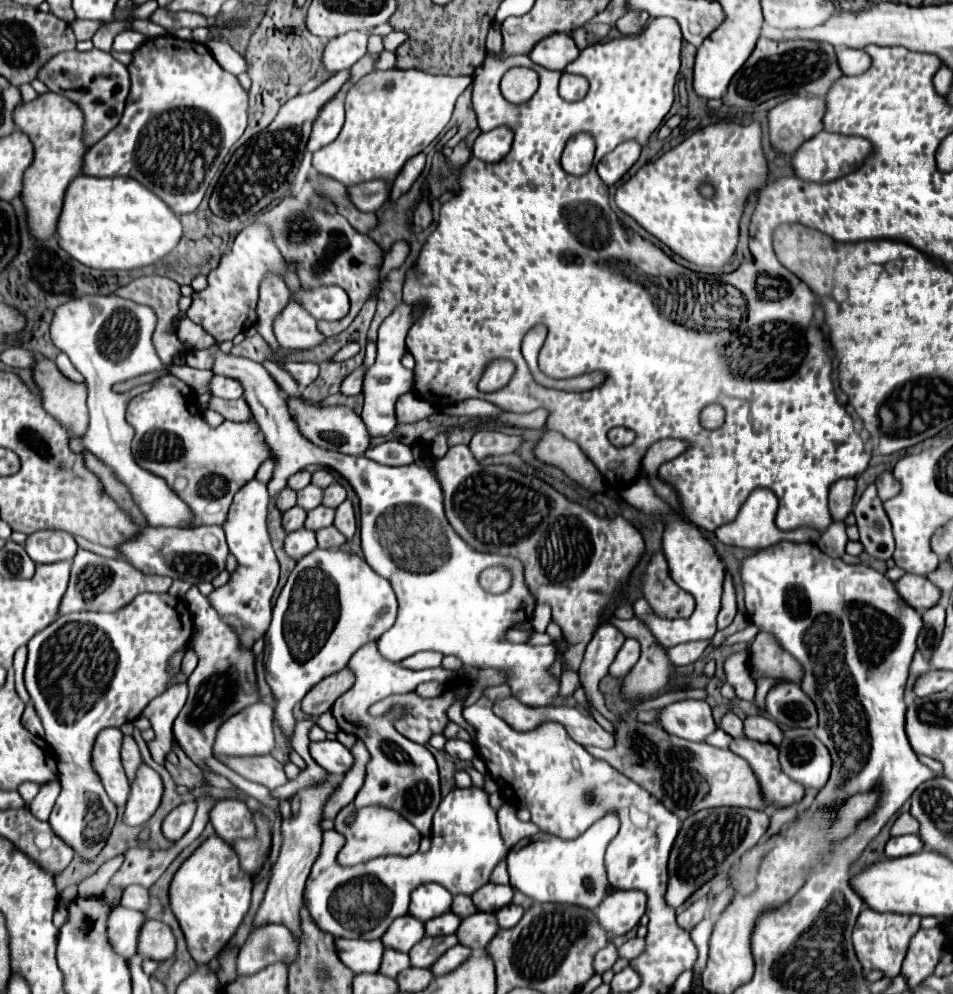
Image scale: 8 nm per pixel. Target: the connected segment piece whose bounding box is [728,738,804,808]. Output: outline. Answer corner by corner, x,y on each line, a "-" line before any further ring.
734,738
728,746
734,754
748,760
760,778
762,792
772,800
774,808
796,804
804,798
802,784
794,784
782,768
778,768
778,748
772,744
762,744
746,738

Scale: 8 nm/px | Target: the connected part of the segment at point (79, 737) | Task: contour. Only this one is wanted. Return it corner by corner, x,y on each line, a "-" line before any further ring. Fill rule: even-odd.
138,594
126,608
118,612
72,612
56,618
50,626
38,632
28,642
28,664
24,672
26,688
32,704
44,724
44,740
54,748
62,792
50,814
50,826
60,840
66,840
70,848
84,860
94,858
104,848
112,826
116,822
116,804
106,796
106,790
92,770
90,754
94,740
104,728
120,728
124,722
132,722
142,714
150,700
166,690
168,682
168,658
188,644
194,624
190,610
178,598
170,594

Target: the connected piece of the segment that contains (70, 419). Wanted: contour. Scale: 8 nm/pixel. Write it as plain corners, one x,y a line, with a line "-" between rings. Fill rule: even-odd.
38,356
38,364
32,368
34,384
42,392
42,406
54,416
72,438
82,436
88,428
86,408
86,384
78,384
62,376
58,366
46,356

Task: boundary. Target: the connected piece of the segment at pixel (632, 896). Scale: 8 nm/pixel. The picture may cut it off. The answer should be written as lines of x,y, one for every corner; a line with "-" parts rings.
614,890
606,894
596,908
600,924
608,930
608,938
630,932
646,912
646,894
642,890

